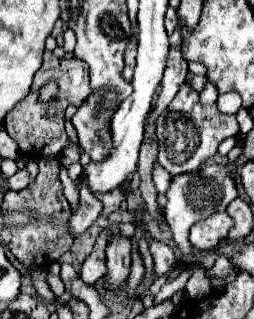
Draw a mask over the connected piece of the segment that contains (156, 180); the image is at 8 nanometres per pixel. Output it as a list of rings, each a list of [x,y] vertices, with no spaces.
[[[153,164],[153,184],[155,184],[155,188],[157,188],[157,192],[159,194],[165,194],[167,192],[167,188],[169,188],[169,172],[161,166],[161,164]]]

